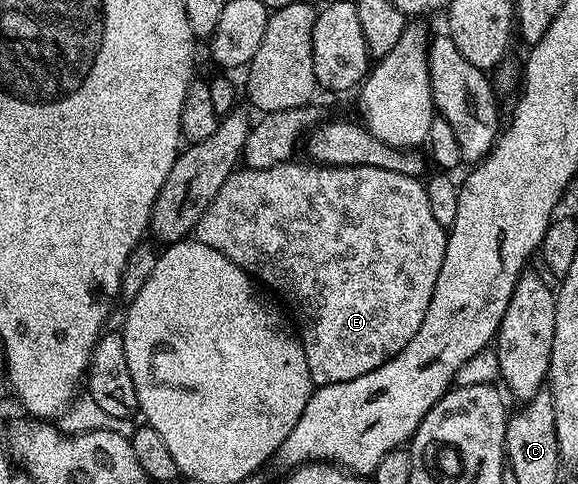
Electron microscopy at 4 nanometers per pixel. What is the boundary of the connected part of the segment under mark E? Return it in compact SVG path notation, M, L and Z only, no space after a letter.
M293 159L265 169L237 168L236 172L228 176L226 183L222 183L218 195L214 195L214 203L206 207L206 215L202 215L202 219L196 225L194 237L195 240L206 243L206 247L214 247L214 251L222 251L226 259L242 267L269 290L277 289L288 300L293 313L291 316L298 322L298 336L306 351L313 386L346 383L350 379L358 379L358 375L366 375L366 371L374 371L382 367L382 363L398 355L398 351L402 351L402 347L406 347L406 343L410 343L410 339L418 335L426 319L426 307L430 307L430 299L434 299L434 287L438 283L438 271L442 271L442 259L446 255L448 235L438 223L438 219L434 219L434 214L430 212L430 203L426 200L423 180L398 175L398 171L386 171L382 167L315 163L299 165L298 162L299 160Z

